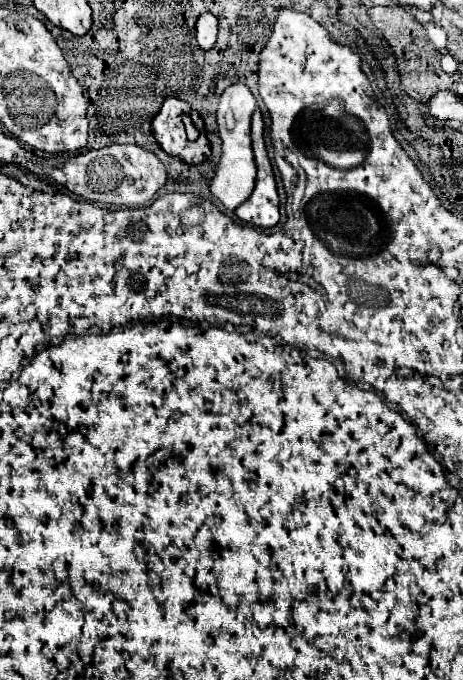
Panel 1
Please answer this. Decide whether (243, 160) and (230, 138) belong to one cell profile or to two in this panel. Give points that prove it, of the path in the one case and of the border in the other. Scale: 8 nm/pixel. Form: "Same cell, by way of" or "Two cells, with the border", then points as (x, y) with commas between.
Same cell, by way of (236, 149)

